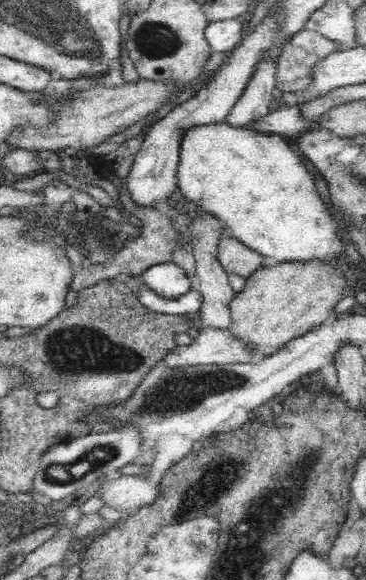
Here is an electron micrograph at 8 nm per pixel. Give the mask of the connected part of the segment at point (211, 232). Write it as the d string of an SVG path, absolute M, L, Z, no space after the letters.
M209 212L204 216L205 220L195 218L190 227L192 236L192 253L196 261L195 285L202 295L202 305L200 307L200 328L215 328L228 331L232 322L230 314L230 303L233 299L233 290L227 280L227 272L217 260L217 235L222 223Z

